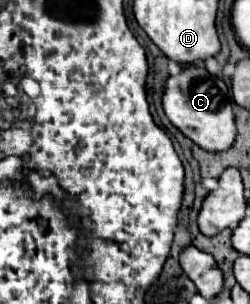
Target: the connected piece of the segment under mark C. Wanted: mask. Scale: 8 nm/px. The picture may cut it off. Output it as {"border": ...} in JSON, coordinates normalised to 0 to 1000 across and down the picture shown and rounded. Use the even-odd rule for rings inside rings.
{"border":[[[736,214],[712,247],[680,247],[656,306],[648,352],[688,411],[704,411],[752,457],[824,497],[896,497],[936,464],[936,378],[928,378],[928,313],[904,273],[832,240],[808,214]]]}

